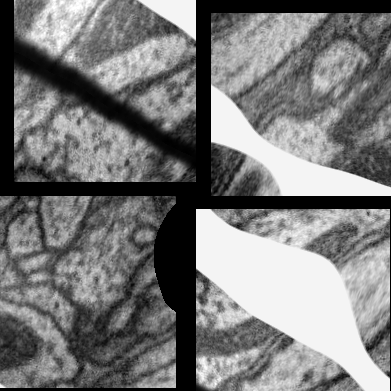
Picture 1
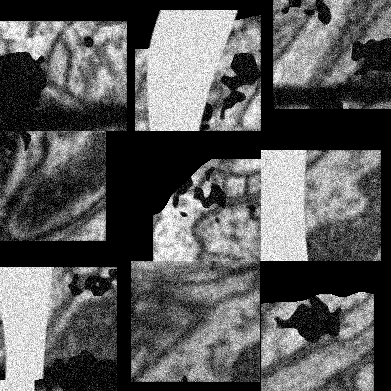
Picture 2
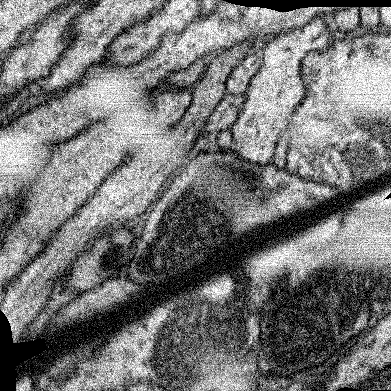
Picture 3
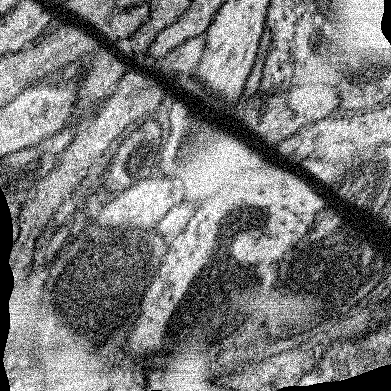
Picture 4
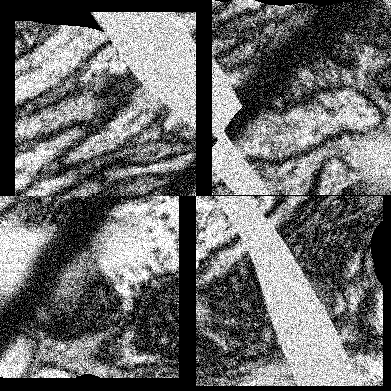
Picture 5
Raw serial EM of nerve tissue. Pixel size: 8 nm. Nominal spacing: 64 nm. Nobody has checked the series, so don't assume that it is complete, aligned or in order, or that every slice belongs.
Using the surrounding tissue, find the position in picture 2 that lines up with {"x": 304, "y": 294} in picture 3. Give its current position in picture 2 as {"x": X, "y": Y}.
{"x": 55, "y": 171}

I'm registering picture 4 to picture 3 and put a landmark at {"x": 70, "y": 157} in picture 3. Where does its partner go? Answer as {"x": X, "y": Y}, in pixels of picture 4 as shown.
{"x": 88, "y": 73}

